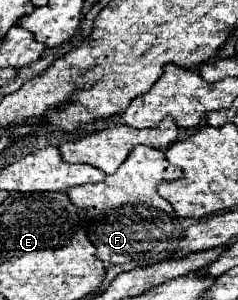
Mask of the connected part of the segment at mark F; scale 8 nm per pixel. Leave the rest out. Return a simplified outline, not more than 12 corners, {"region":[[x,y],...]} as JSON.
{"region":[[138,145],[114,175],[68,191],[108,263],[162,261],[180,241],[156,187],[182,179]]}

